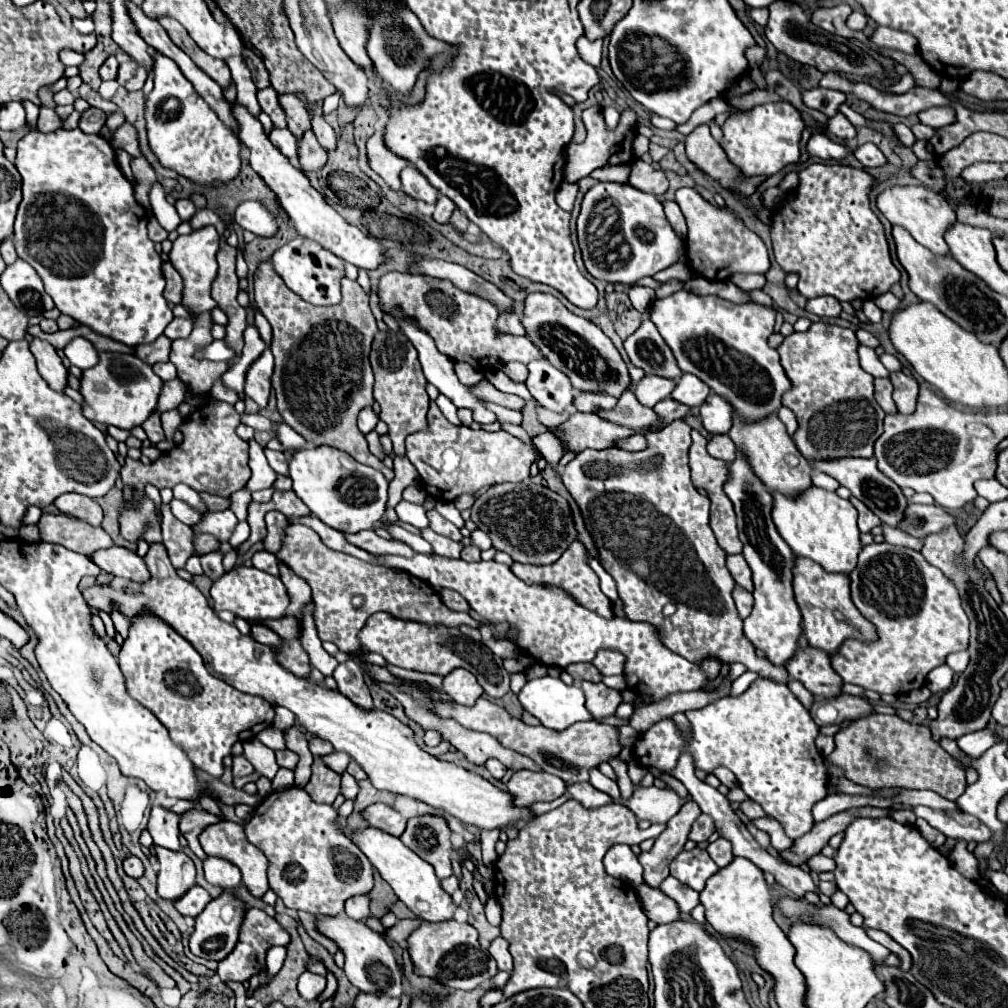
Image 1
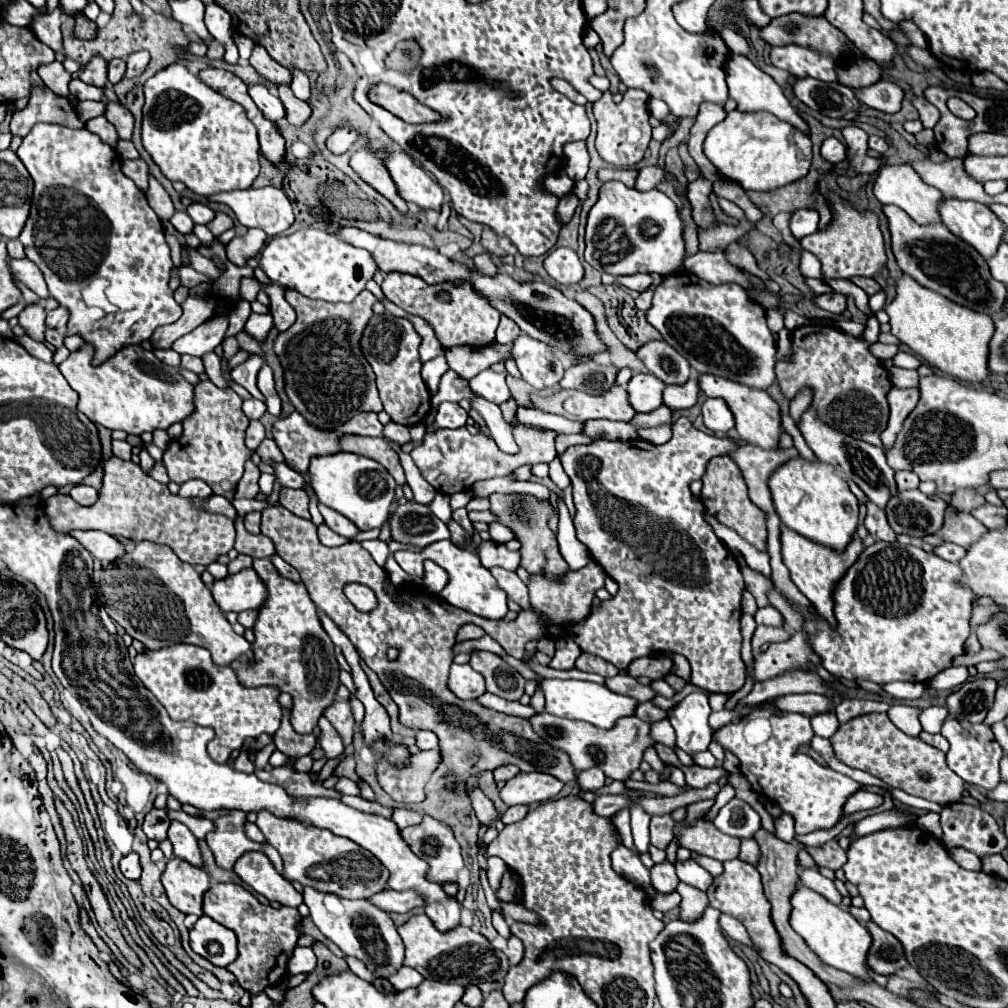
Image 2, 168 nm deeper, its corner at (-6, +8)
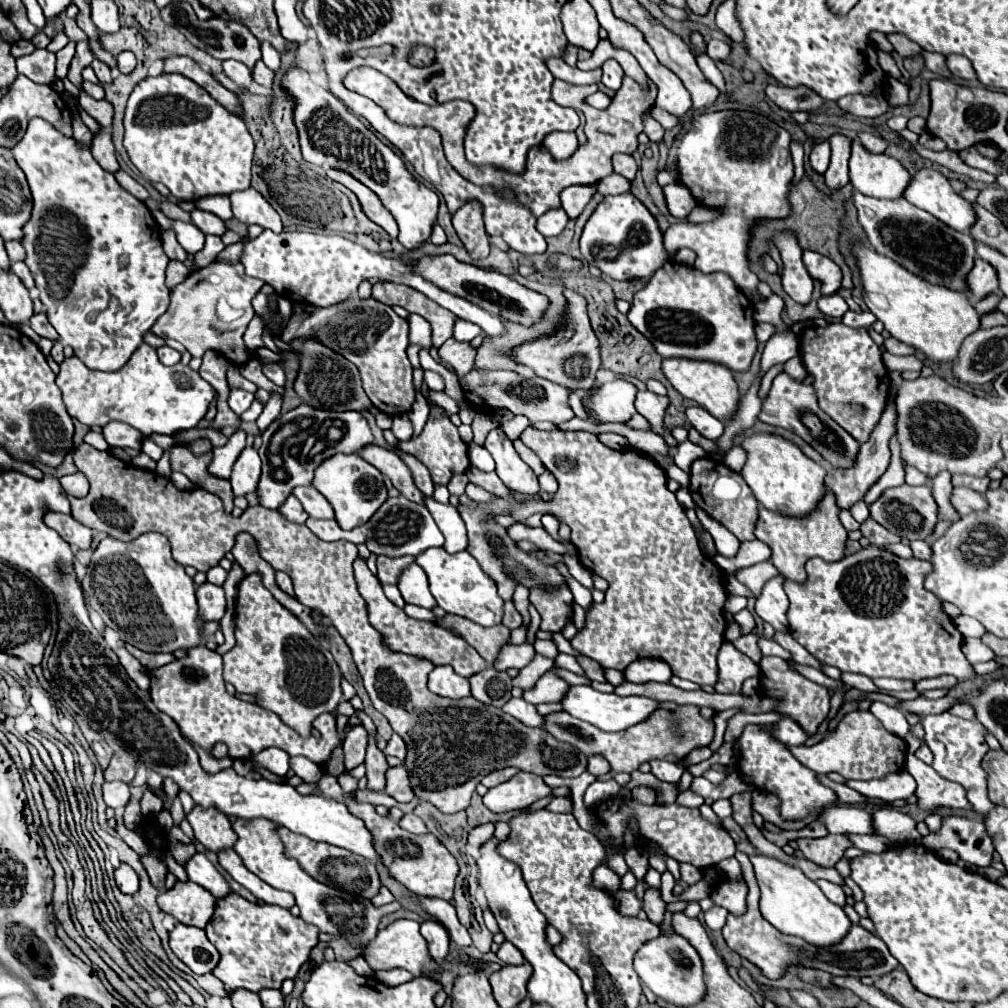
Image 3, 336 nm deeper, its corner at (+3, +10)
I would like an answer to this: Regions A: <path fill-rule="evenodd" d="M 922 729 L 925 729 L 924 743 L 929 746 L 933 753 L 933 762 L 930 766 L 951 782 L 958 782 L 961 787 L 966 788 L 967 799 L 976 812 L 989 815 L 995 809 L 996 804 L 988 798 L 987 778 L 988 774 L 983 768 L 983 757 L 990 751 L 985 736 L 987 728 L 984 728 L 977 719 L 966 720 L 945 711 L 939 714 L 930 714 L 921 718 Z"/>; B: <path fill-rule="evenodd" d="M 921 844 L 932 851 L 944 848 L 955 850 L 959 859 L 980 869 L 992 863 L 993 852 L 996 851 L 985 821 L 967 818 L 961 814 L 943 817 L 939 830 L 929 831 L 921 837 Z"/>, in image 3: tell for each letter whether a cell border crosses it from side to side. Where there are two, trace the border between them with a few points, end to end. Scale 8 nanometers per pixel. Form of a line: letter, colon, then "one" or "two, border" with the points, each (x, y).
A: one
B: one

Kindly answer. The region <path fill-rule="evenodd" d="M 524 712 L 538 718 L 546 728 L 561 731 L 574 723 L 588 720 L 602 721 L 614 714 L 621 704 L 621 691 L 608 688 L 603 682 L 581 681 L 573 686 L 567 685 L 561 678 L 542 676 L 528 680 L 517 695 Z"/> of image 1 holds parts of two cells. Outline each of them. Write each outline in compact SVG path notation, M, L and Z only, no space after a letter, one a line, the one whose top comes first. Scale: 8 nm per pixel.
M548 675L532 678L524 684L517 696L525 713L538 718L541 724L546 728L552 728L552 730L561 731L573 726L576 722L593 719L585 709L585 696L578 683L570 686L564 683L561 678L553 678Z
M578 682L585 696L585 709L593 720L602 721L614 714L621 704L621 691L608 688L603 682Z

